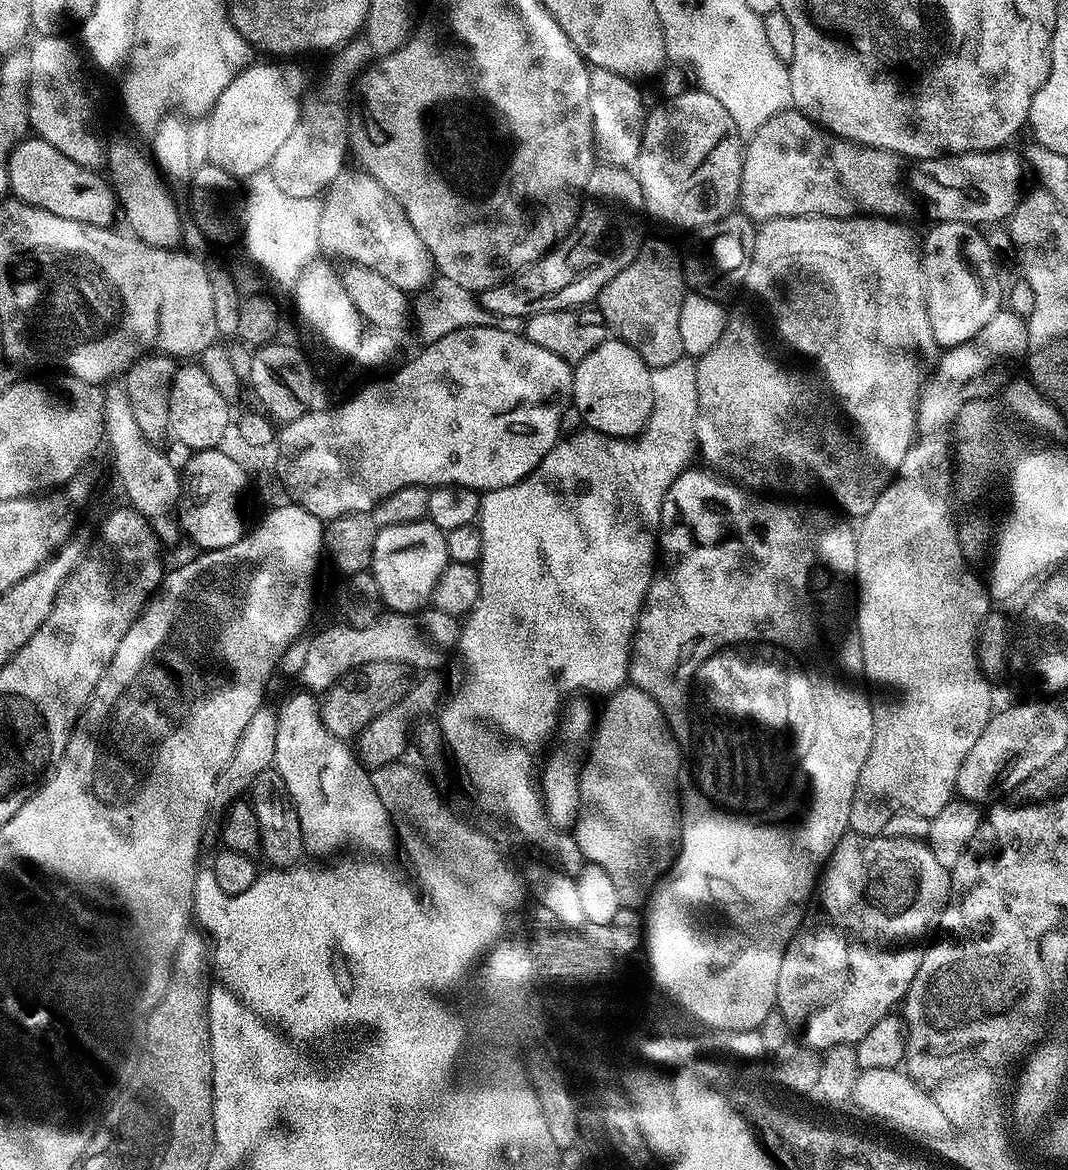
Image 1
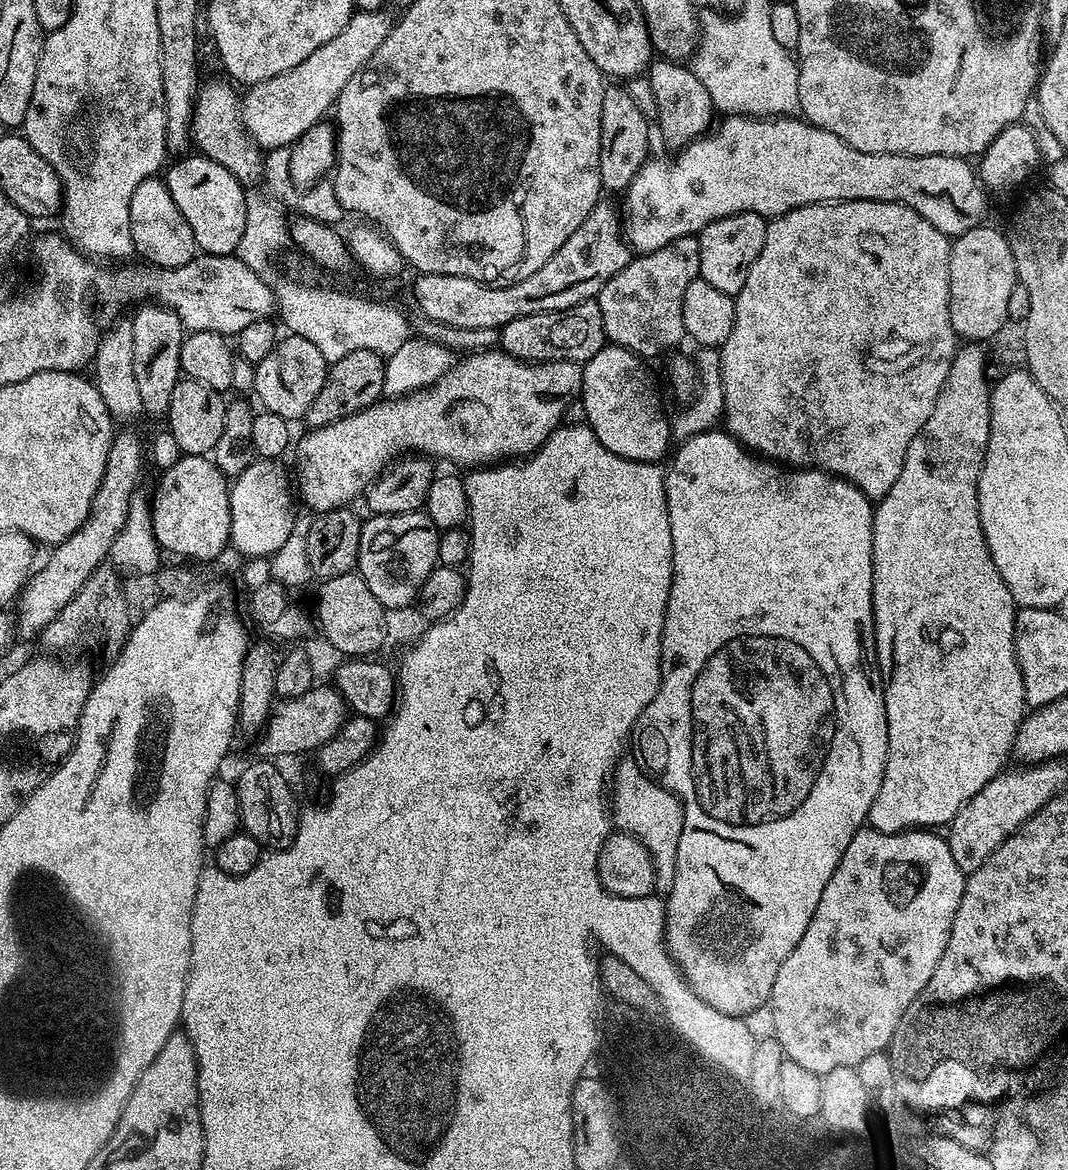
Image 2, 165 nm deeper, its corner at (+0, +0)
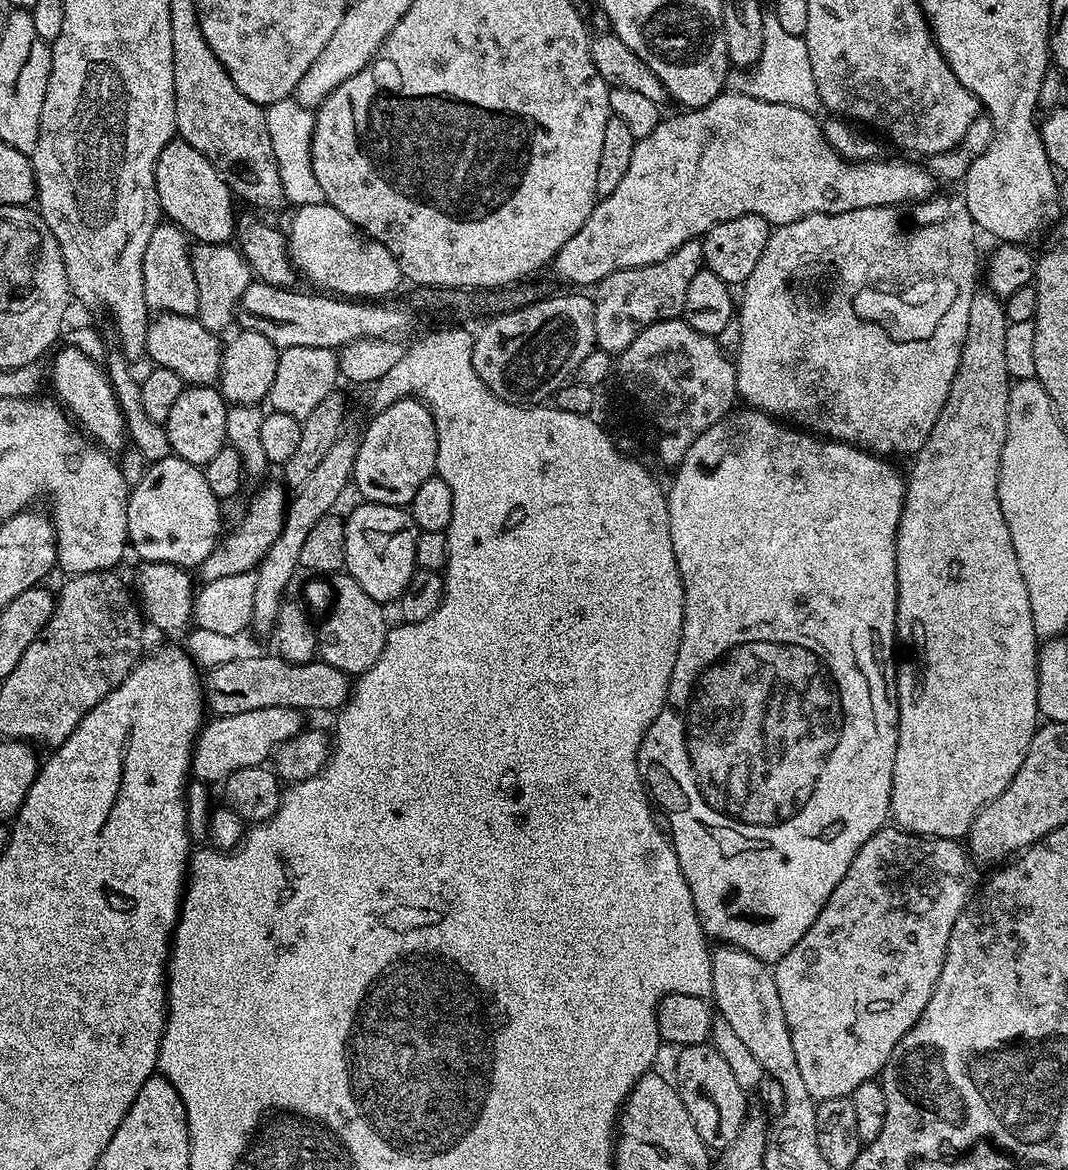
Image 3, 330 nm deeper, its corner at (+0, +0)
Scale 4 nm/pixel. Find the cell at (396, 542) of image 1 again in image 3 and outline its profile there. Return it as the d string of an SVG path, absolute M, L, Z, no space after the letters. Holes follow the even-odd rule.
M360 502L360 505L353 510L352 513L347 513L346 523L344 526L346 530L346 554L344 555L344 568L348 575L354 578L354 582L358 582L358 586L362 586L362 590L366 590L366 594L370 594L370 598L374 598L381 606L388 606L388 603L399 601L400 596L406 590L406 586L412 581L412 575L417 572L416 566L416 547L418 546L418 538L420 537L420 527L414 522L411 511L405 510L403 507L395 508L389 504L370 504L367 502Z

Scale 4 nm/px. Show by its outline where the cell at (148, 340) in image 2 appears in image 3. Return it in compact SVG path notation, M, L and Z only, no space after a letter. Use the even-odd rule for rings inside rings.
M161 222L154 230L154 234L150 238L150 246L146 246L146 254L142 258L142 278L144 279L144 293L149 313L173 312L179 316L196 316L199 313L198 282L194 282L190 237L177 224Z

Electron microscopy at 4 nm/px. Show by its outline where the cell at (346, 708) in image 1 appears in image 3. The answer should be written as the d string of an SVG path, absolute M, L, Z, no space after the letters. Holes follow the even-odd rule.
M268 708L248 710L246 713L234 714L233 716L217 716L211 722L205 723L200 729L200 735L197 736L192 750L192 763L190 772L195 779L204 781L205 784L212 786L214 782L223 782L232 776L240 768L263 765L264 760L273 755L275 749L285 744L290 738L294 738L305 727L305 718L295 708Z

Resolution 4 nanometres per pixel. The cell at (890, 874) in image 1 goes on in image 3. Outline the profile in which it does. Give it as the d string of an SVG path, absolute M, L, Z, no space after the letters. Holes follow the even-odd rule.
M895 826L878 829L858 850L858 854L854 854L854 862L850 862L850 870L846 870L842 882L834 886L834 894L830 894L818 918L814 918L810 930L806 930L806 934L798 938L798 942L782 959L775 961L774 975L778 986L778 998L782 998L782 1014L786 1014L790 1043L794 1046L794 1059L798 1062L798 1071L802 1074L806 1090L810 1090L810 1094L817 1102L833 1100L839 1096L851 1097L852 1091L859 1084L877 1079L884 1071L894 1046L898 1046L900 1039L920 1020L922 1010L926 1010L926 1002L930 1002L930 994L934 994L936 989L944 955L948 953L950 930L954 930L954 922L970 899L968 864L970 865L970 860L966 855L965 845L960 840L913 836L911 832Z

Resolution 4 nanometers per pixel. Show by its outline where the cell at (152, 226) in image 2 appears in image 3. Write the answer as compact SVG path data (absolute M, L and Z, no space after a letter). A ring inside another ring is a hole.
M193 243L190 248L192 254L192 269L194 270L194 282L198 282L198 306L200 311L198 319L202 322L202 326L206 326L206 330L217 334L223 333L223 328L228 328L238 316L238 305L240 299L244 297L244 292L248 289L249 284L253 283L254 277L252 269L245 262L239 247L227 244L202 244Z

